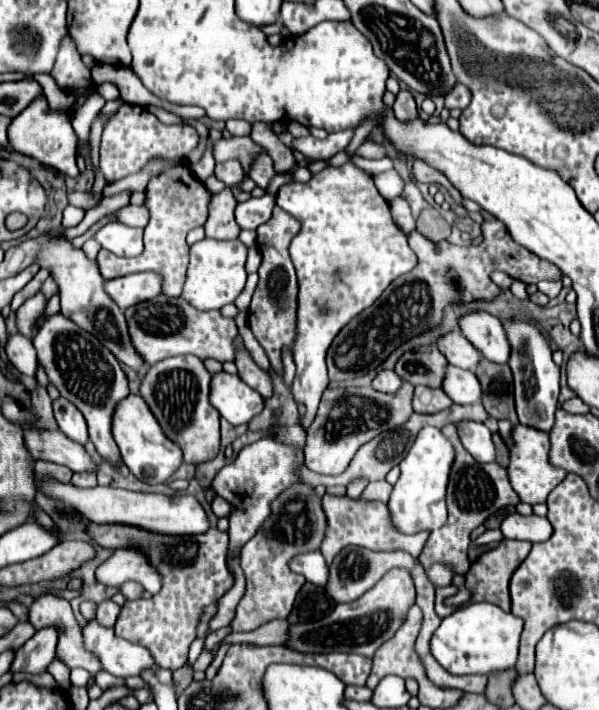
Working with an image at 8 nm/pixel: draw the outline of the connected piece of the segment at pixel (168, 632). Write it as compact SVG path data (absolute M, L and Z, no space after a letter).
M87 522L87 526L93 542L97 542L99 546L113 550L121 546L141 548L149 556L151 564L157 566L157 570L161 572L163 588L157 594L157 600L155 596L151 596L149 600L125 602L117 618L115 632L123 640L149 648L161 668L169 670L181 668L181 664L187 662L187 652L191 642L195 640L195 624L197 616L201 614L201 608L219 600L233 586L233 576L229 574L225 564L227 544L229 544L227 532L209 528L205 534L197 536L161 536L145 532L141 528L119 526L119 524L95 526Z

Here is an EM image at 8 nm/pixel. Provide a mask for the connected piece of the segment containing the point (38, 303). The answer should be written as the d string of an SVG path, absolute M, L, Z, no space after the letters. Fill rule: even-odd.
M35 294L33 298L29 298L19 310L17 310L17 326L19 326L19 332L25 334L25 336L31 336L33 334L33 326L37 322L37 318L43 314L47 306L47 300L43 298L43 294Z

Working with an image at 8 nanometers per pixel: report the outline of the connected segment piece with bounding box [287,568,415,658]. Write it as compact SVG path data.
M393 568L365 596L361 596L361 600L355 600L353 604L337 604L331 614L317 622L289 626L291 640L287 642L287 646L299 652L347 652L371 658L373 652L385 640L389 640L397 632L397 628L401 628L407 610L413 604L415 586L411 572L405 568Z

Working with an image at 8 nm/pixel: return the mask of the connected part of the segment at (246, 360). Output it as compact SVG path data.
M237 336L233 340L233 346L237 350L237 358L235 358L235 366L237 366L237 374L241 376L241 380L251 386L253 390L257 390L261 396L269 398L271 392L273 392L273 386L271 386L271 380L269 380L269 374L259 370L257 364L251 360L245 344L243 344L243 338Z

